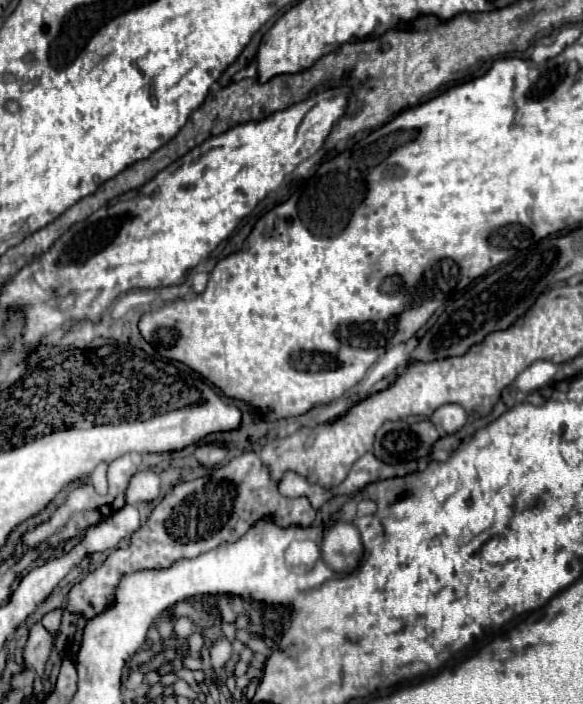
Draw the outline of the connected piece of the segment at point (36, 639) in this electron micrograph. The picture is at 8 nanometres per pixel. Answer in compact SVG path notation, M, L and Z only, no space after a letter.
M34 624L30 628L30 634L28 634L28 640L24 646L26 666L34 668L38 674L42 674L52 646L54 646L54 638L50 636L50 632L42 624Z

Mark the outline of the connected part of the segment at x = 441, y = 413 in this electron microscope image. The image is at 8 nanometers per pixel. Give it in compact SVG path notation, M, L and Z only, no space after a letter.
M444 404L430 416L430 420L436 426L442 426L446 434L454 434L466 424L466 410L460 404Z

